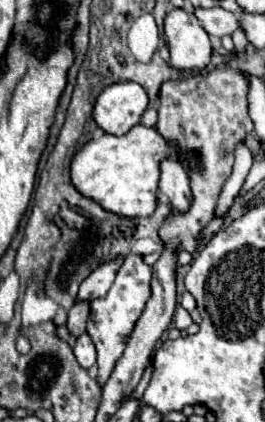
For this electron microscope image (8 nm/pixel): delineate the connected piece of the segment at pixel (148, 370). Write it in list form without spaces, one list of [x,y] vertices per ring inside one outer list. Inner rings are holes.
[[[153,355],[151,357],[147,367],[145,368],[145,371],[143,373],[143,376],[142,376],[139,384],[135,388],[132,395],[124,399],[124,402],[126,402],[127,400],[129,400],[131,398],[136,398],[136,399],[142,398],[144,391],[146,390],[146,388],[151,380],[152,373],[153,373]]]

